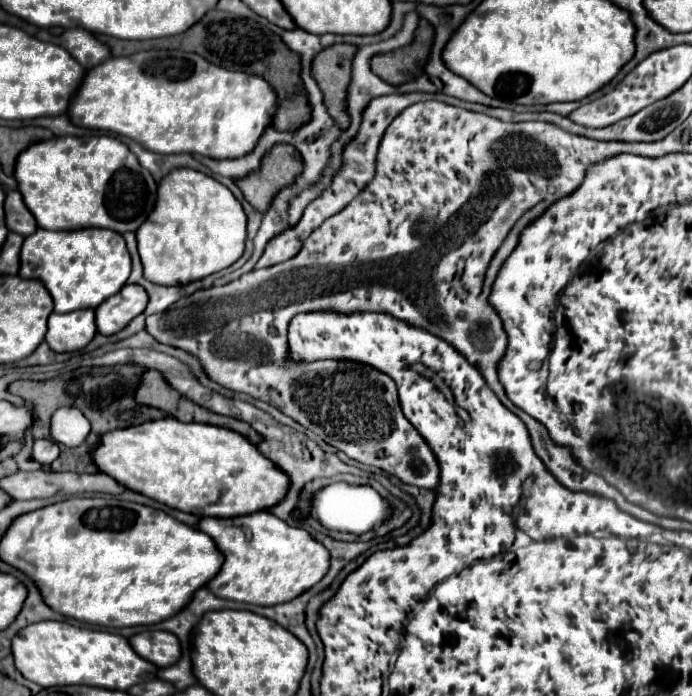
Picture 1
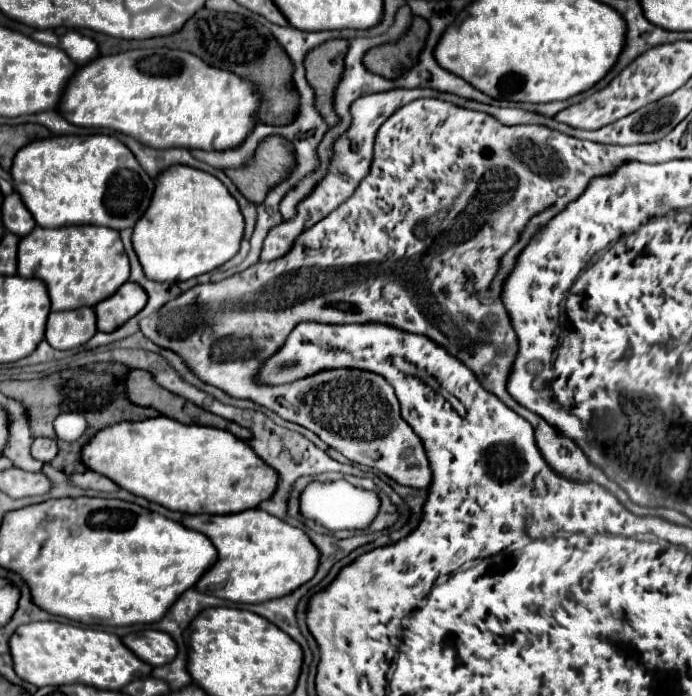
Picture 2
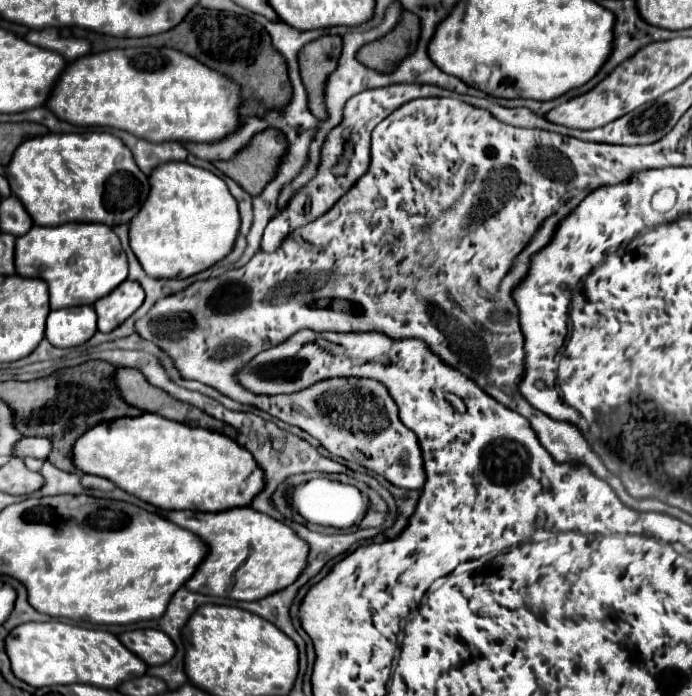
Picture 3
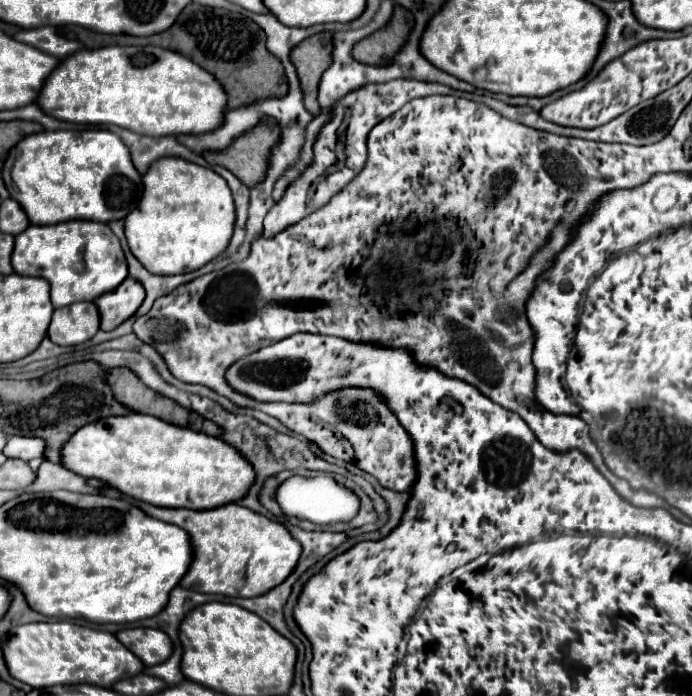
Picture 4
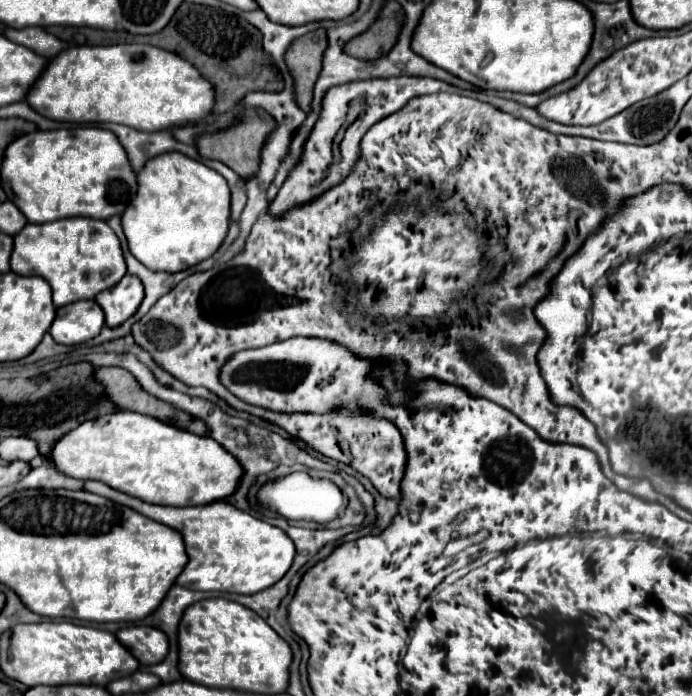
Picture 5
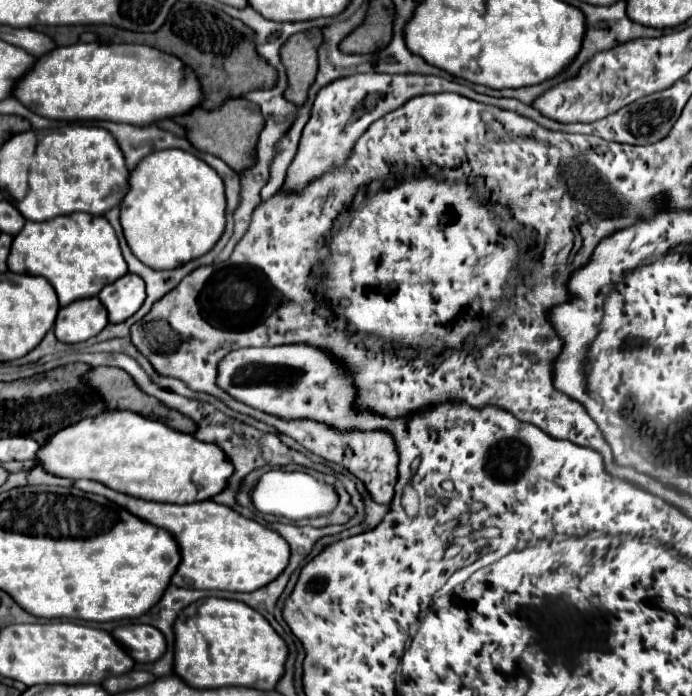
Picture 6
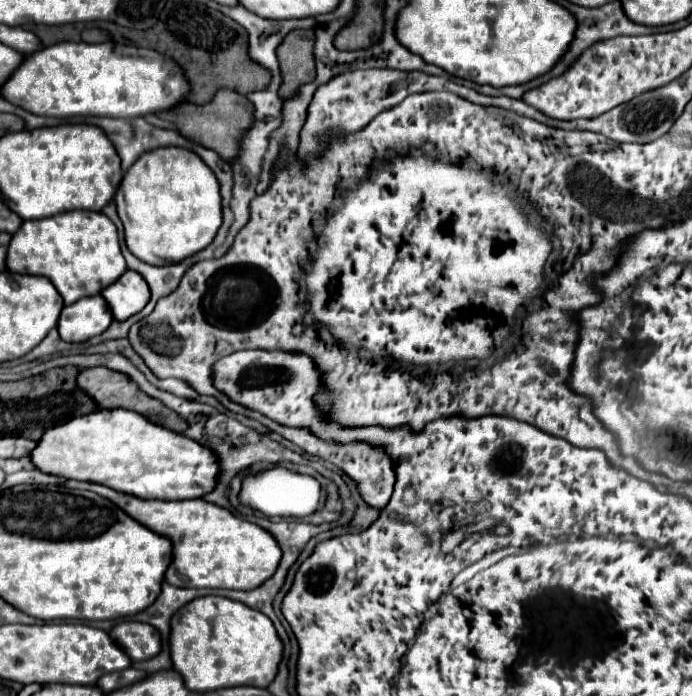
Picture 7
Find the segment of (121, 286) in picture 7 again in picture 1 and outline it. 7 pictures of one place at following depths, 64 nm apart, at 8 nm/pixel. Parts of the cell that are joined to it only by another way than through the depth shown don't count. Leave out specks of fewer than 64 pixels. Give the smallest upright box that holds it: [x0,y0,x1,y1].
[96,284,148,336]

